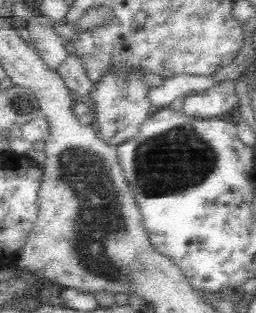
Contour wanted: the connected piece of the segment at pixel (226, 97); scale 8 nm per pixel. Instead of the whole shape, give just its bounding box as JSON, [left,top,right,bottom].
[178,81,238,118]

